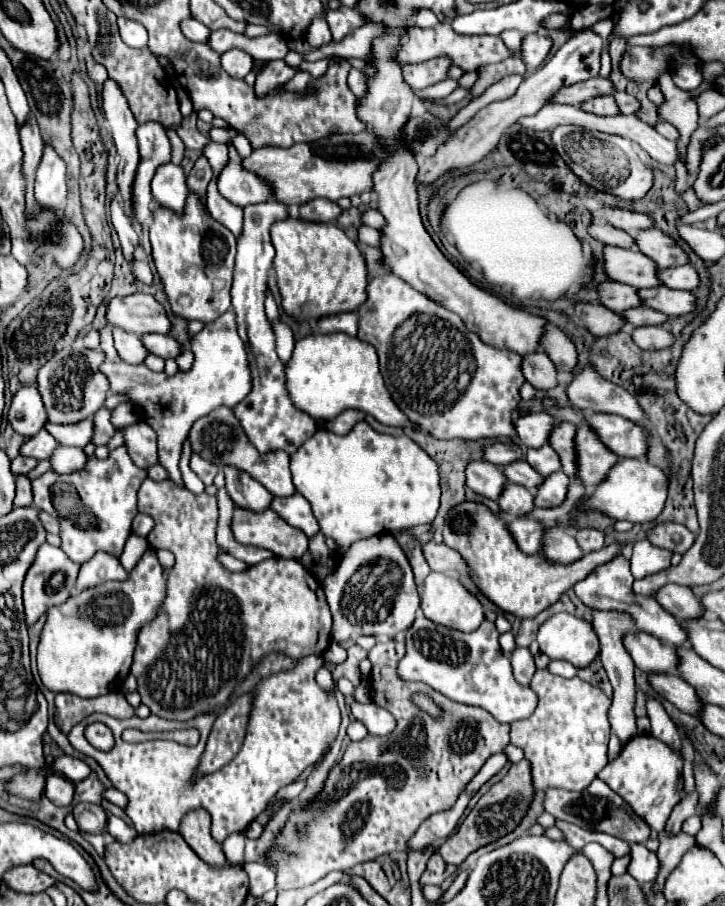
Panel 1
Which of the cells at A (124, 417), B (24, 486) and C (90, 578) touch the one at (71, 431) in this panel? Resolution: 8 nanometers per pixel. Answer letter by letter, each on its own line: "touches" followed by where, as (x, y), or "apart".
A: apart
B: apart
C: apart

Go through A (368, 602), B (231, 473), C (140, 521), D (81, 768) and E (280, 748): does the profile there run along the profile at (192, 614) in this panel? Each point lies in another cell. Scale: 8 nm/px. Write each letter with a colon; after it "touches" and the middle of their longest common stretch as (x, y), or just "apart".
A: touches (329, 609)
B: touches (251, 509)
C: touches (151, 517)
D: apart
E: touches (163, 718)

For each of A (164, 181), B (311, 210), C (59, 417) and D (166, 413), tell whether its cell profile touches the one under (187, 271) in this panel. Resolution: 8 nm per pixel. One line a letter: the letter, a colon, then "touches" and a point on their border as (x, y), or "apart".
A: touches (171, 208)
B: apart
C: apart
D: touches (218, 317)

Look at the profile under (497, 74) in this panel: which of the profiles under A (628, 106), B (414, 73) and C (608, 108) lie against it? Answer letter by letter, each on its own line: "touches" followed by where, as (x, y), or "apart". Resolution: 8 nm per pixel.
A: apart
B: apart
C: apart

